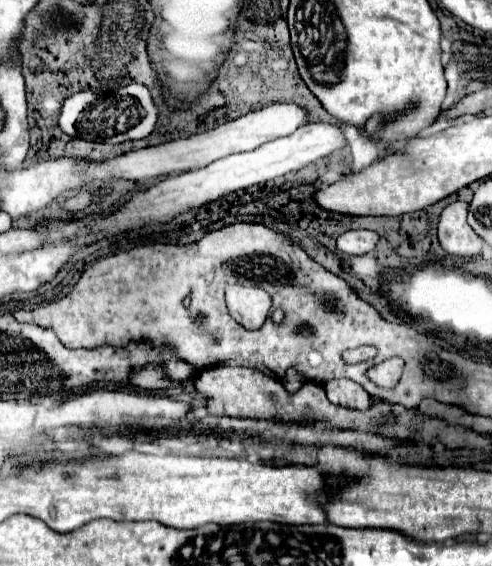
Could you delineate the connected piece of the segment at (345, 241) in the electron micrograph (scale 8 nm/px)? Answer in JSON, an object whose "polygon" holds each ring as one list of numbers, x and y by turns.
{"polygon":[[349,230,337,238,337,250,349,256,363,256,373,250,379,236,371,230]]}

